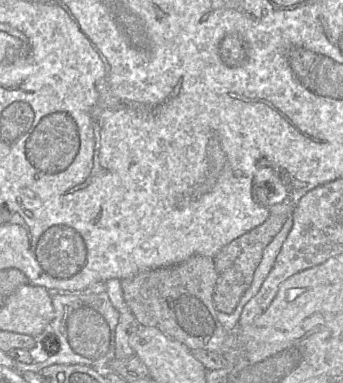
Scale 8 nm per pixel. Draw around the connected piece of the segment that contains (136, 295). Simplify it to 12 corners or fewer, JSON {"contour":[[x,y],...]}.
{"contour":[[213,258],[122,279],[140,326],[223,353]]}

